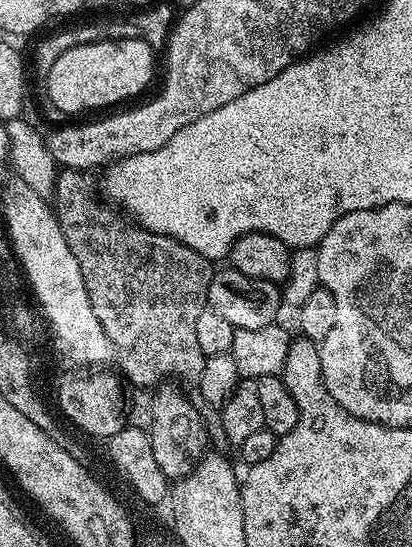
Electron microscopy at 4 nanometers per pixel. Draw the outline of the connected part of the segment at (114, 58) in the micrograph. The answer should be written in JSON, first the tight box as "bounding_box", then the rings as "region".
{"bounding_box":[46,37,154,115],"region":[[[140,37],[102,40],[100,43],[80,44],[76,48],[66,49],[51,66],[46,78],[48,99],[68,115],[132,99],[152,79],[152,57],[154,50]]]}

